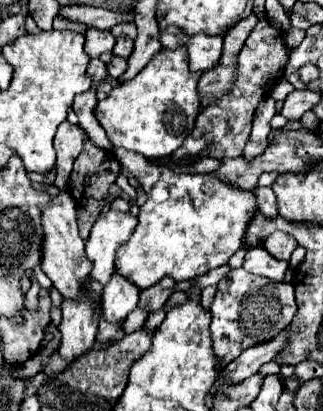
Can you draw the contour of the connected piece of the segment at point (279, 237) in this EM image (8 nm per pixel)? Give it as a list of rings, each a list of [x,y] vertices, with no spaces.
[[[277,230],[277,232],[273,232],[271,236],[265,238],[265,250],[271,256],[275,256],[277,260],[289,262],[289,258],[291,258],[295,248],[297,248],[297,240],[293,240],[293,236],[287,234],[287,232]]]

